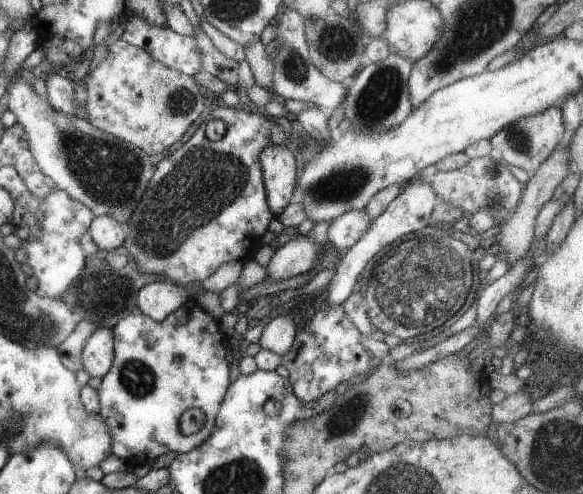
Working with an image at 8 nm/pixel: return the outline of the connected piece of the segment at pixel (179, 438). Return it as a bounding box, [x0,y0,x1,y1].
[96,301,236,467]

